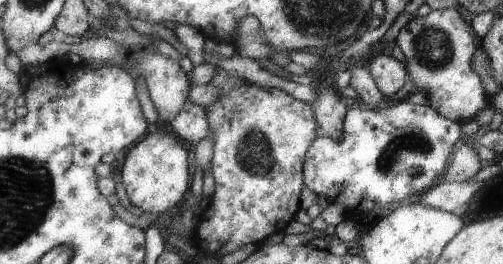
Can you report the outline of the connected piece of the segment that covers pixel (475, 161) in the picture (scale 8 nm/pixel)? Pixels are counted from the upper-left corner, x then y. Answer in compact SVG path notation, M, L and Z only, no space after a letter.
M466 139L455 150L442 181L464 182L475 177L485 165L476 144L470 139Z

